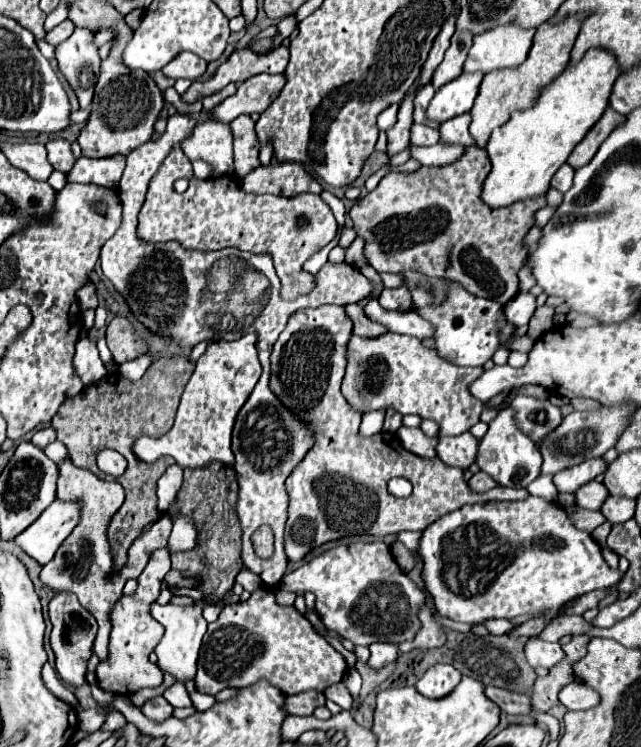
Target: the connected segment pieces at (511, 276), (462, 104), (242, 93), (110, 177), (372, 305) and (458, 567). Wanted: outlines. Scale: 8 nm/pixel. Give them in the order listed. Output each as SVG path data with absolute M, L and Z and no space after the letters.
M469 146L465 154L449 166L433 168L421 166L417 172L399 174L389 172L381 178L379 186L369 192L365 198L359 198L351 208L349 216L353 220L353 228L359 238L365 240L365 258L367 262L381 272L403 272L403 270L419 270L427 276L439 276L445 280L457 280L465 286L467 292L475 296L485 296L497 300L499 304L507 304L519 292L517 272L525 264L529 246L525 246L525 236L529 228L535 224L533 214L547 206L545 196L537 196L537 200L523 200L521 204L511 204L509 208L497 208L495 212L481 200L481 184L485 176L491 172L489 156L483 148Z
M463 72L449 84L441 86L429 104L427 116L441 124L453 116L469 112L477 98L481 80L483 80L481 72L471 72L471 74Z
M257 74L245 80L239 90L223 100L211 114L215 120L231 122L241 114L253 114L263 112L285 86L283 74Z
M117 154L113 158L79 158L67 176L69 182L81 182L81 184L97 184L103 188L117 188L121 174L125 168L125 156Z
M371 298L365 304L365 312L373 322L387 326L389 332L417 336L419 340L433 338L433 324L429 324L429 320L421 318L415 310L411 310L411 312L387 312L379 306L377 298Z
M529 496L525 500L517 500L517 502L485 502L485 504L471 504L471 506L463 506L447 516L441 516L439 520L435 520L431 526L425 528L423 538L421 538L421 548L419 554L423 558L423 578L425 578L425 586L431 592L435 606L437 606L437 614L455 622L467 622L467 624L483 624L485 620L491 618L517 618L521 614L527 612L541 612L545 618L553 618L553 614L557 610L561 610L567 602L591 592L591 590L601 590L601 588L609 588L619 584L619 580L623 578L623 572L613 572L603 556L601 556L601 548L599 544L591 538L589 532L577 530L571 522L571 518L567 516L567 512L555 504L555 502L547 502L535 496Z

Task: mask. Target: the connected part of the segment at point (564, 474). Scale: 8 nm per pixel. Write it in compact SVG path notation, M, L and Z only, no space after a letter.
M591 458L591 460L585 460L581 464L577 464L577 466L571 466L571 468L565 468L561 472L557 472L553 482L555 482L559 492L575 492L583 484L601 476L607 466L609 464L603 458Z

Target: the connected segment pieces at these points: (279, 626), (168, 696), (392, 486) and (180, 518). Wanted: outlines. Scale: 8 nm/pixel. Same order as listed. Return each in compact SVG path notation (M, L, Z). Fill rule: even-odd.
M259 588L251 594L247 602L227 604L219 618L207 626L205 640L201 646L201 656L197 660L197 674L195 674L195 688L203 694L215 696L223 688L245 688L261 678L269 680L273 686L283 690L285 694L301 694L307 690L319 690L323 692L331 684L341 682L343 674L347 670L345 658L325 642L319 634L315 634L311 622L301 616L295 606L279 606L275 602L275 594L267 588Z
M177 682L163 692L163 698L165 698L173 708L187 708L187 706L191 706L191 700L189 700L189 696L187 696L185 686L183 686L183 684L177 684Z
M392 478L388 482L388 491L395 497L407 497L412 493L412 484L405 478Z
M175 514L169 550L193 550L195 546L197 546L197 528L193 520L185 514Z

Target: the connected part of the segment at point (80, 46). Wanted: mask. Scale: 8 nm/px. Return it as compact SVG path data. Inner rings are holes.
M75 28L75 32L65 42L55 46L55 58L59 60L61 74L75 90L81 108L87 108L93 100L97 72L101 66L95 30Z

